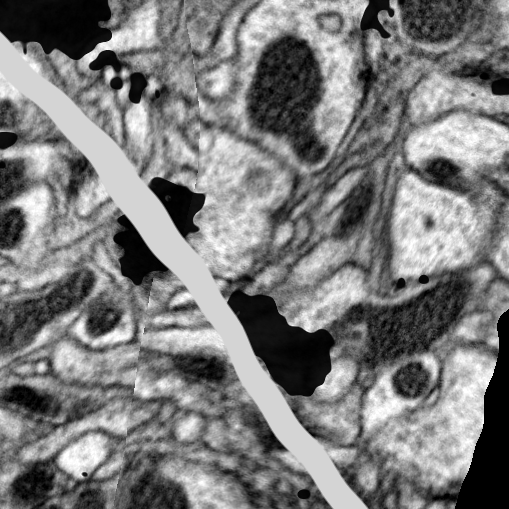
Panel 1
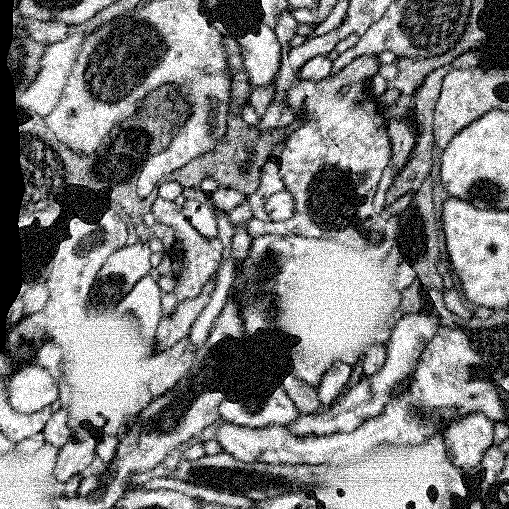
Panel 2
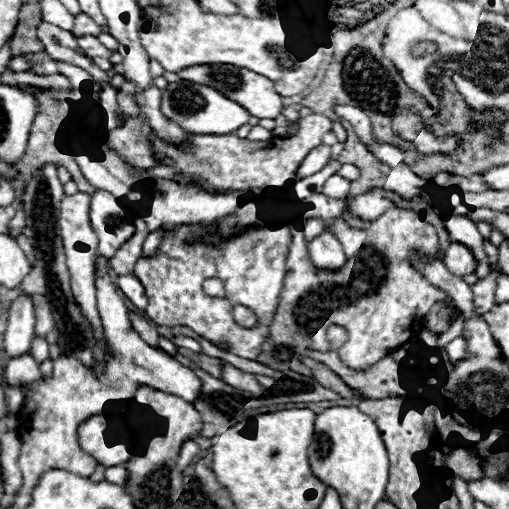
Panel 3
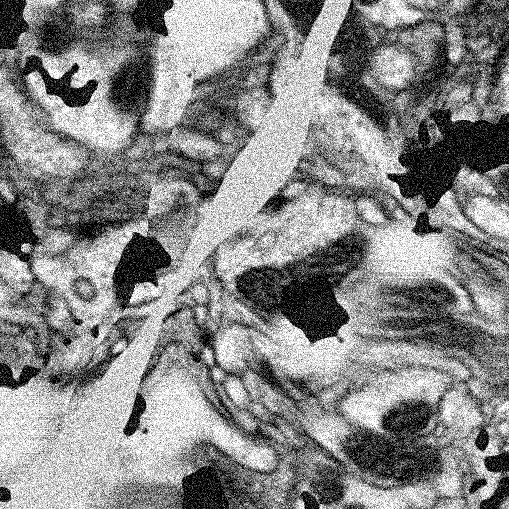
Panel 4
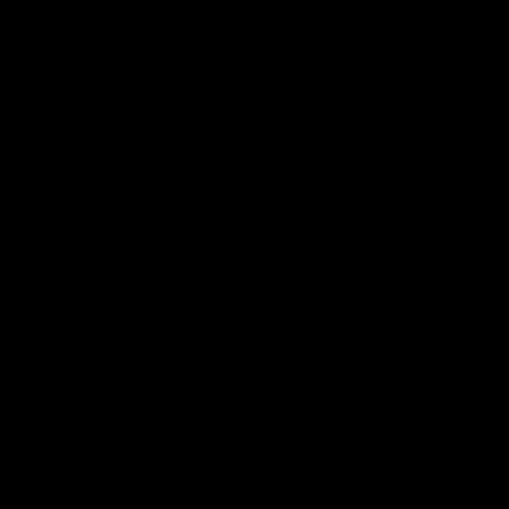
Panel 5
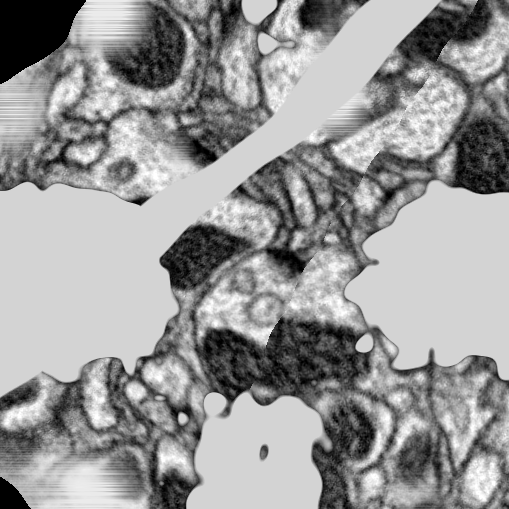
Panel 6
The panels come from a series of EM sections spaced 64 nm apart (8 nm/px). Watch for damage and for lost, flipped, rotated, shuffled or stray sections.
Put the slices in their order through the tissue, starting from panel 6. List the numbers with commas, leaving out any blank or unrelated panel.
6, 4, 1, 2, 3

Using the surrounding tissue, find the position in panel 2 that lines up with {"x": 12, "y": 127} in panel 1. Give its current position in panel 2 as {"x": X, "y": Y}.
{"x": 112, "y": 243}

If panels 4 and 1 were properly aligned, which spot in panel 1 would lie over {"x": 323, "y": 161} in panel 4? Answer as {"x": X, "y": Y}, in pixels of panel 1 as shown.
{"x": 293, "y": 270}

